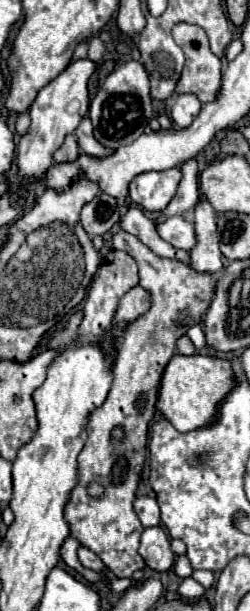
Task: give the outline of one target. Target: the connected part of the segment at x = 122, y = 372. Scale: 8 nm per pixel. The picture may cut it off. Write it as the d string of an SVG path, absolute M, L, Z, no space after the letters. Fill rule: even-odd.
M117 231L113 233L113 247L121 249L125 253L129 253L137 265L139 265L139 285L149 293L151 297L151 307L149 311L139 317L135 323L131 323L123 335L123 341L119 345L117 351L117 359L115 359L115 367L113 367L113 385L111 391L105 399L105 403L95 409L89 417L87 423L87 443L83 447L83 451L79 453L79 471L77 471L77 485L73 487L69 501L65 505L65 521L69 523L71 529L71 537L75 537L83 547L91 549L105 565L111 573L115 573L115 577L131 577L135 571L145 569L145 561L141 559L141 555L137 553L139 549L139 539L143 533L143 525L137 519L135 511L133 511L133 499L135 499L135 491L137 491L137 481L139 475L145 467L145 445L147 445L147 429L149 429L149 421L155 413L155 401L157 401L157 389L159 389L159 379L161 373L165 369L165 365L169 363L171 355L175 353L175 343L181 335L185 335L187 327L201 323L201 315L205 313L205 309L209 307L211 301L211 293L215 289L215 285L211 283L213 277L201 277L197 273L193 273L193 269L189 269L189 265L181 263L181 261L169 261L169 259L161 259L157 257L149 247L145 247L141 241L137 241L137 237L133 237L127 231ZM119 425L125 429L125 439L121 443L111 443L111 429ZM91 483L99 483L105 491L101 497L91 497L87 487Z

